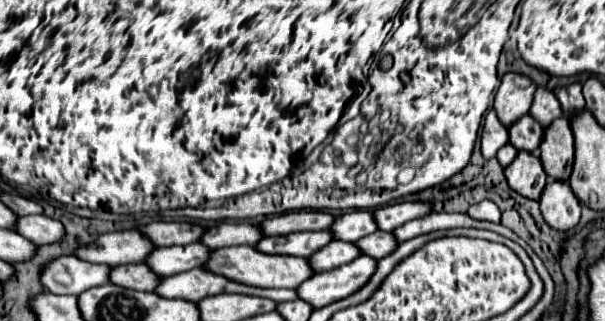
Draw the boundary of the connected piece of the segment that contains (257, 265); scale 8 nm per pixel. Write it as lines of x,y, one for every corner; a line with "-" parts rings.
246,244
212,250
212,256
208,256
208,264
204,264
204,270
210,270
210,272
216,272
218,276
228,276
228,280
236,280
240,284
258,286
258,288
298,288
304,280
308,280
314,274
306,258
270,256

